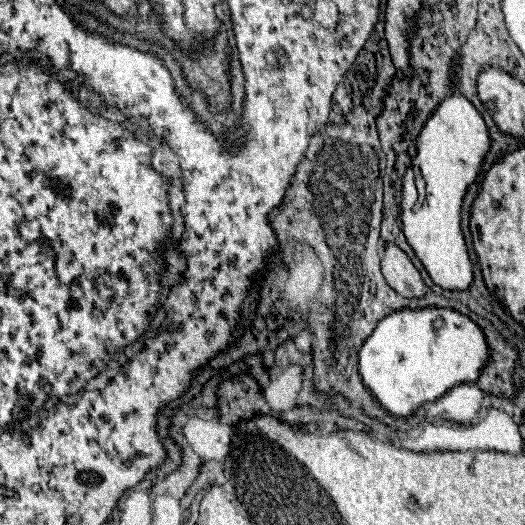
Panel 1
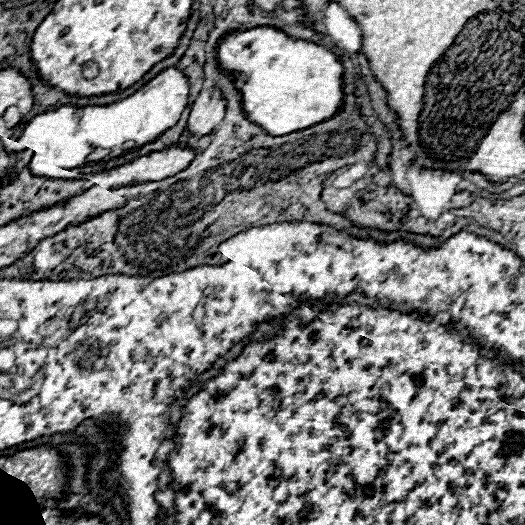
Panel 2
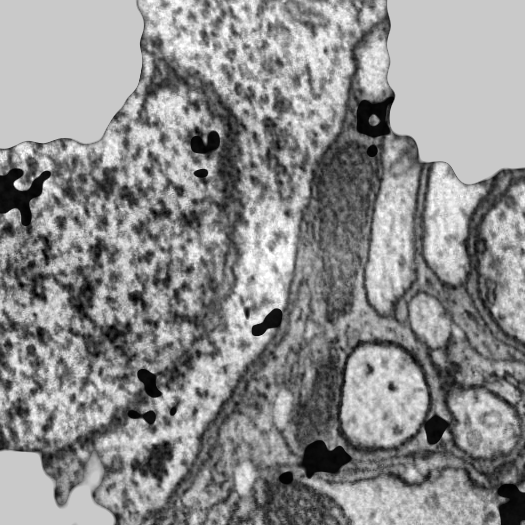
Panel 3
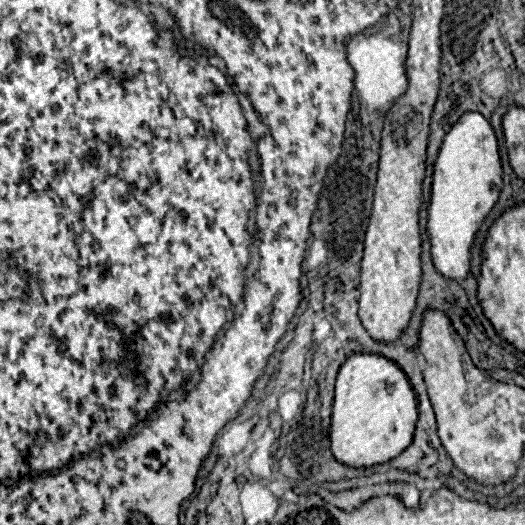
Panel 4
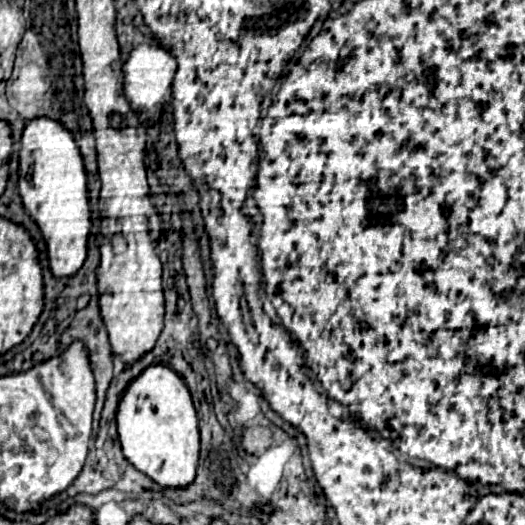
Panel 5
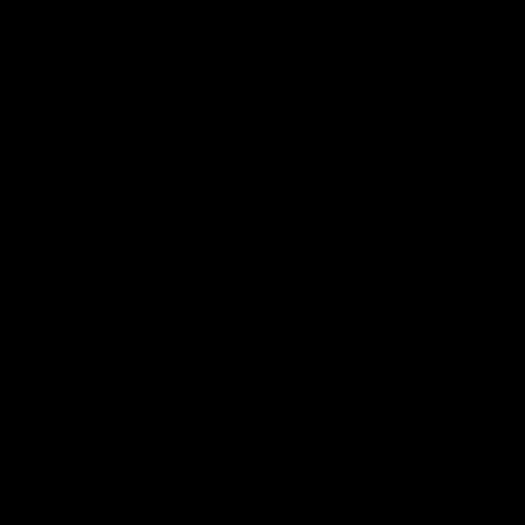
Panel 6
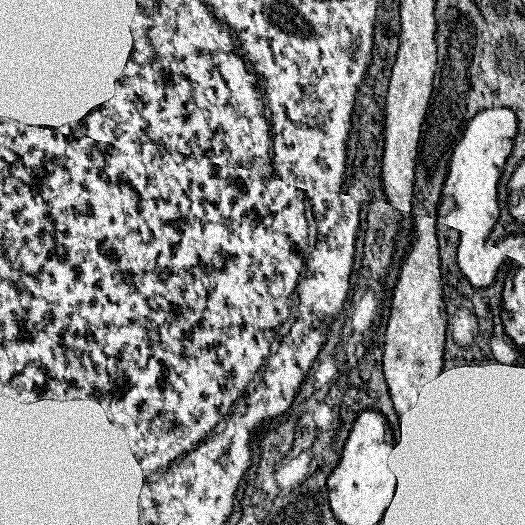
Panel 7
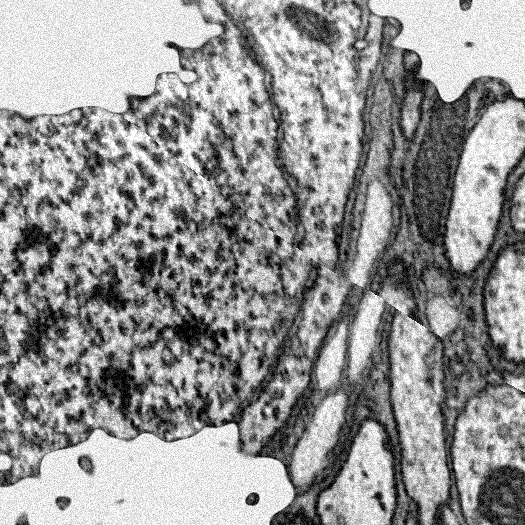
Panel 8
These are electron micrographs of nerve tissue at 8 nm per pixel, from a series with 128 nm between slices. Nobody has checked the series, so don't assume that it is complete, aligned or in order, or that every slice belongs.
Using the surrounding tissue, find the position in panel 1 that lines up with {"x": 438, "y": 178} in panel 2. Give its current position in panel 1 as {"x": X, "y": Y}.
{"x": 244, "y": 463}

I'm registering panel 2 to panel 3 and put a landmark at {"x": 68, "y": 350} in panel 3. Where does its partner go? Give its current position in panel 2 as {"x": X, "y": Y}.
{"x": 442, "y": 395}

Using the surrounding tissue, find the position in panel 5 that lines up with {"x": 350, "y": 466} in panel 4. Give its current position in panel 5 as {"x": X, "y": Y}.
{"x": 174, "y": 466}

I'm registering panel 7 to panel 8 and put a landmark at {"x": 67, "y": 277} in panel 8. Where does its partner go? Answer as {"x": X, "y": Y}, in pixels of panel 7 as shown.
{"x": 69, "y": 274}

